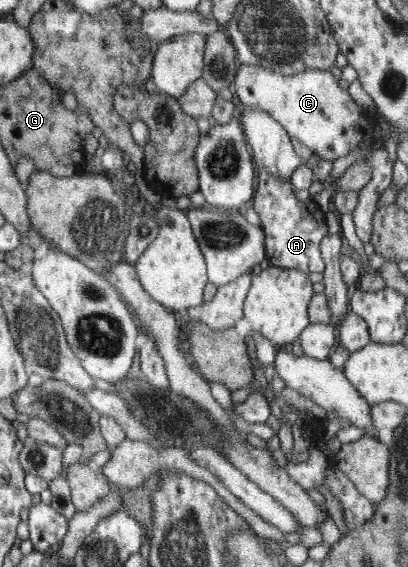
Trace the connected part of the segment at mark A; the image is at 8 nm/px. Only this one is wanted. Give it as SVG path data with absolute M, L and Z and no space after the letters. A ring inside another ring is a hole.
M258 165L260 184L256 200L251 206L261 221L262 229L268 235L268 257L270 266L284 269L297 269L309 275L324 273L327 264L320 251L320 245L328 236L326 215L311 201L299 201L294 194L289 177L273 177L269 169Z

